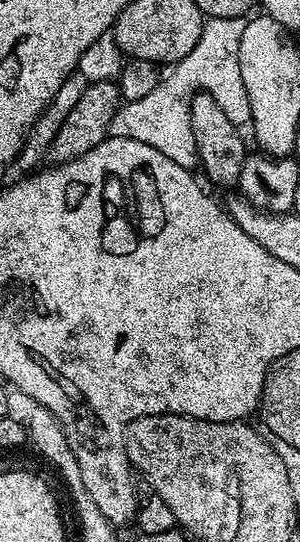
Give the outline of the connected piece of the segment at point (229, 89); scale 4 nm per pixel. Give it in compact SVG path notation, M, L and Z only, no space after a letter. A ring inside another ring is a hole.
M210 18L201 31L201 39L197 39L197 47L185 55L185 59L170 66L171 73L160 80L149 95L141 99L126 102L113 115L113 123L109 130L112 137L128 137L140 143L149 143L149 147L157 147L161 155L169 155L173 163L181 163L181 167L194 170L199 165L199 152L191 126L191 98L196 93L208 93L217 99L221 111L229 115L234 125L243 127L250 122L251 108L245 95L245 83L241 79L239 66L239 48L244 22L240 18Z

